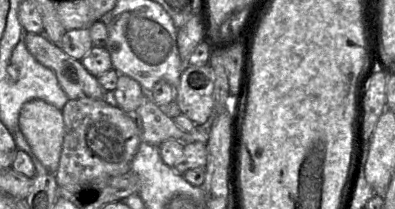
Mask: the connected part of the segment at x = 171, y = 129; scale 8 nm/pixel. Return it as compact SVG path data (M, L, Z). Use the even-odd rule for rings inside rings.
M149 93L143 98L140 106L134 112L133 118L140 131L141 142L153 146L160 146L169 139L174 139L184 146L192 142L207 143L209 133L200 133L196 128L186 132L178 127L174 119L164 114L160 107L154 103Z

